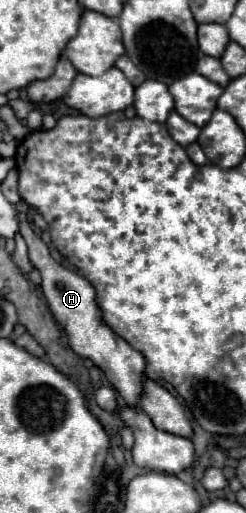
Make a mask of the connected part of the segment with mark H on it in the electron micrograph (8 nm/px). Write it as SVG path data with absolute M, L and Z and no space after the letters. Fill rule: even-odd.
M17 212L17 222L19 222L19 232L21 232L21 236L25 238L25 242L29 246L29 260L41 272L41 278L43 278L41 290L47 298L47 304L49 304L53 316L65 328L65 332L69 336L71 350L77 352L79 356L85 356L85 358L93 360L105 372L107 380L119 392L127 405L138 405L143 392L143 378L145 378L145 358L143 358L143 354L133 350L123 338L117 338L117 334L113 334L113 330L109 330L109 326L105 326L101 322L101 312L95 304L93 286L83 276L79 276L77 272L73 272L69 268L63 268L61 264L57 264L51 258L43 240L37 234L33 234L31 224L27 222L27 216Z

